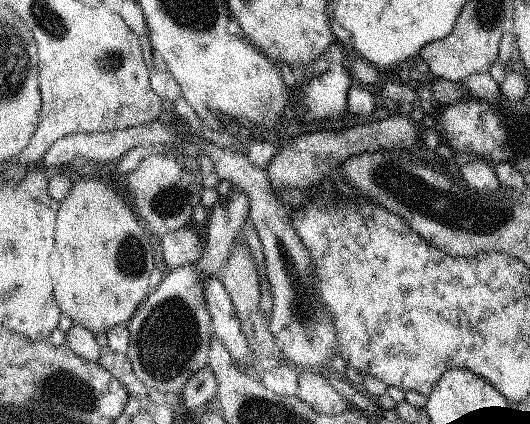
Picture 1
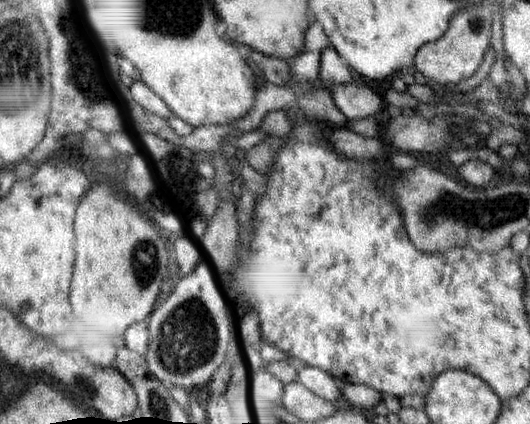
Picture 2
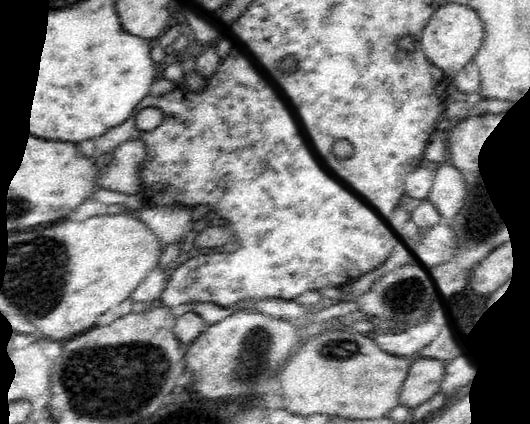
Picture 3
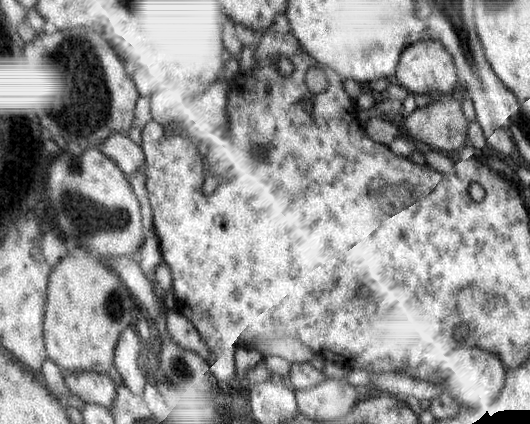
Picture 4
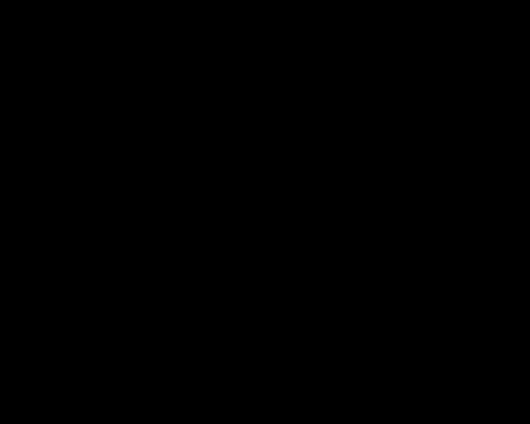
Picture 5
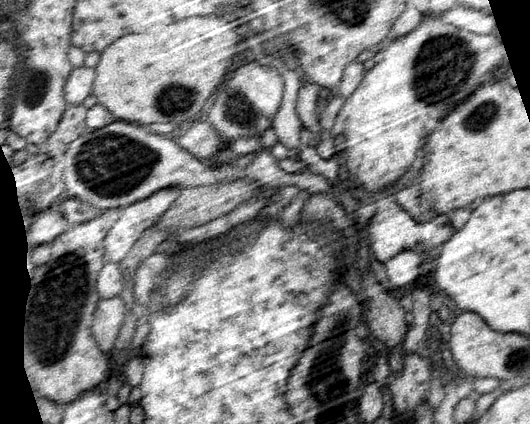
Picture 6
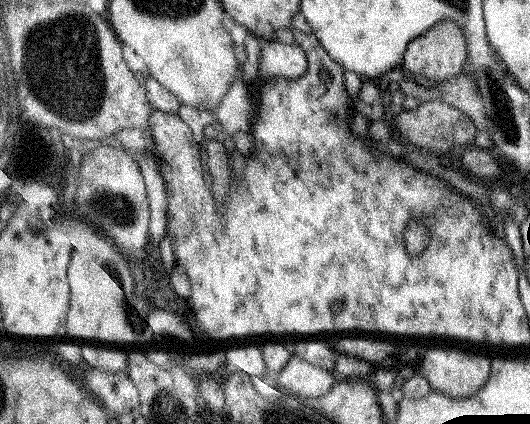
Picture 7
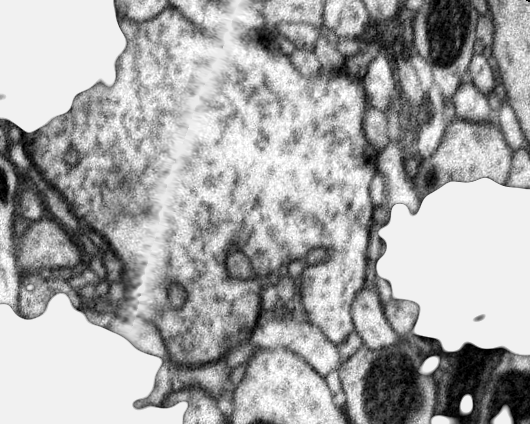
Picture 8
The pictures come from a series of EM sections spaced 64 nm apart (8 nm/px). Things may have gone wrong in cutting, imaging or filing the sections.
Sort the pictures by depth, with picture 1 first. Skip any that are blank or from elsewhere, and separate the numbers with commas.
1, 6, 2, 7, 3, 4, 8

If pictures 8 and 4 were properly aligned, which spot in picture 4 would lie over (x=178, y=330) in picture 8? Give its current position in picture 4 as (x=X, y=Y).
(x=291, y=69)

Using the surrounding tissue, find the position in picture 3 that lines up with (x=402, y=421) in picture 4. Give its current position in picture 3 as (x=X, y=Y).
(x=474, y=122)

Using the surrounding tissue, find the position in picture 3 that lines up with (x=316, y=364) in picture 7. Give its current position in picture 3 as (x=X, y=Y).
(x=433, y=178)

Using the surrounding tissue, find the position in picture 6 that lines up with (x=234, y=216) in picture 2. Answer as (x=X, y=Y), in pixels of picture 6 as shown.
(x=259, y=193)

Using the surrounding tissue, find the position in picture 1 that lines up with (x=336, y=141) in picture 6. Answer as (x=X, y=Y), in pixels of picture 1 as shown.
(x=220, y=122)

